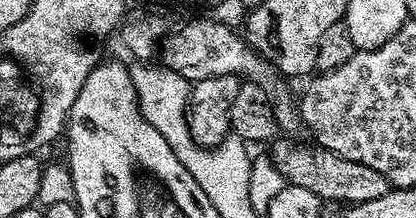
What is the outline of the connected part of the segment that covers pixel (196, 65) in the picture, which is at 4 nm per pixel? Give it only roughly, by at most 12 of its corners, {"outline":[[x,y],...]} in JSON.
{"outline":[[190,20],[160,45],[161,63],[191,82],[258,84],[286,134],[303,131],[283,77],[218,20]]}

